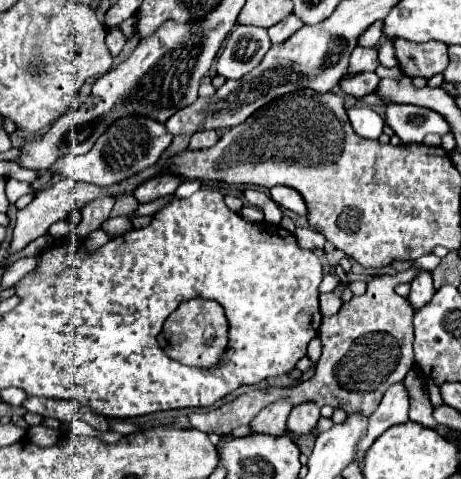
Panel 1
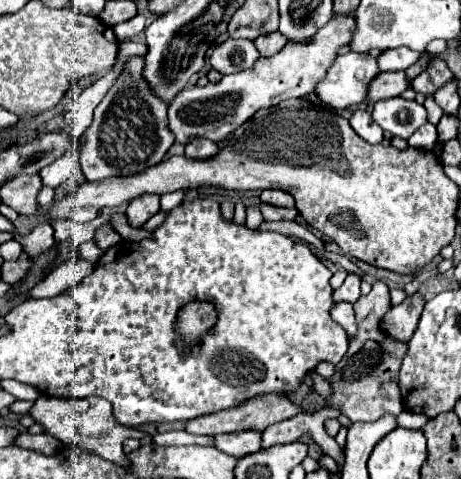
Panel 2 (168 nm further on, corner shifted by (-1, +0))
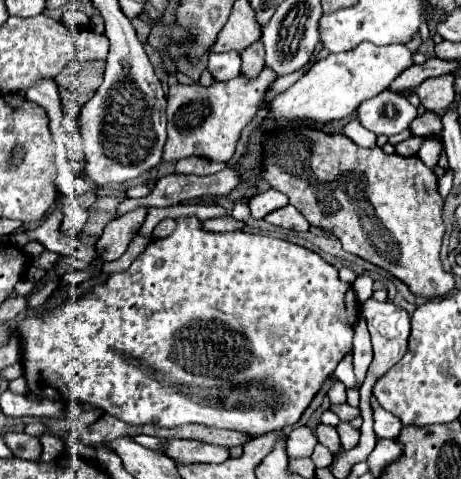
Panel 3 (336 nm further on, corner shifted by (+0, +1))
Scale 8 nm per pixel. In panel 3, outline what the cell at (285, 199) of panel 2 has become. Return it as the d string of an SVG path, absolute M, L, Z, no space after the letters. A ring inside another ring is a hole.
M274 188L256 194L256 196L248 202L248 206L250 206L250 210L252 210L252 218L262 218L262 216L266 216L268 212L274 212L276 208L282 208L282 206L286 206L286 204L288 204L288 198L286 198L282 192L274 190Z

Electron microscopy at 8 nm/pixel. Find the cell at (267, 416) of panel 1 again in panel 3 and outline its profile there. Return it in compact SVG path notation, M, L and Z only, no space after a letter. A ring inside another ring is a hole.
M170 440L166 454L176 462L224 462L230 458L228 446L208 444L202 440Z

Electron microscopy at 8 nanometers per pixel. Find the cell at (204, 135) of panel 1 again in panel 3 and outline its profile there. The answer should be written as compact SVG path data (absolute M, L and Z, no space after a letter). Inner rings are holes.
M188 156L184 160L178 160L178 164L176 164L178 174L200 174L200 176L214 174L214 172L218 172L222 168L226 168L226 164L208 160L204 156Z

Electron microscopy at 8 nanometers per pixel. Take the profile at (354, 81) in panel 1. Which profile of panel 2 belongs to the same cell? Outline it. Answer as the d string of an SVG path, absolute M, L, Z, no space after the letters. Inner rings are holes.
M403 71L381 73L381 77L373 79L373 85L369 85L369 99L375 103L381 99L397 97L405 89L409 89L409 81L407 81L407 75Z

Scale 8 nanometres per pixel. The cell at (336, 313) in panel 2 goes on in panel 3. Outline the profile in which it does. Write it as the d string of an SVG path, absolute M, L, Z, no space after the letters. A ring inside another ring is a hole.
M352 352L348 356L342 358L342 362L338 364L338 368L334 370L336 378L342 380L346 384L346 388L356 386L356 378L354 378L354 366L352 366Z

